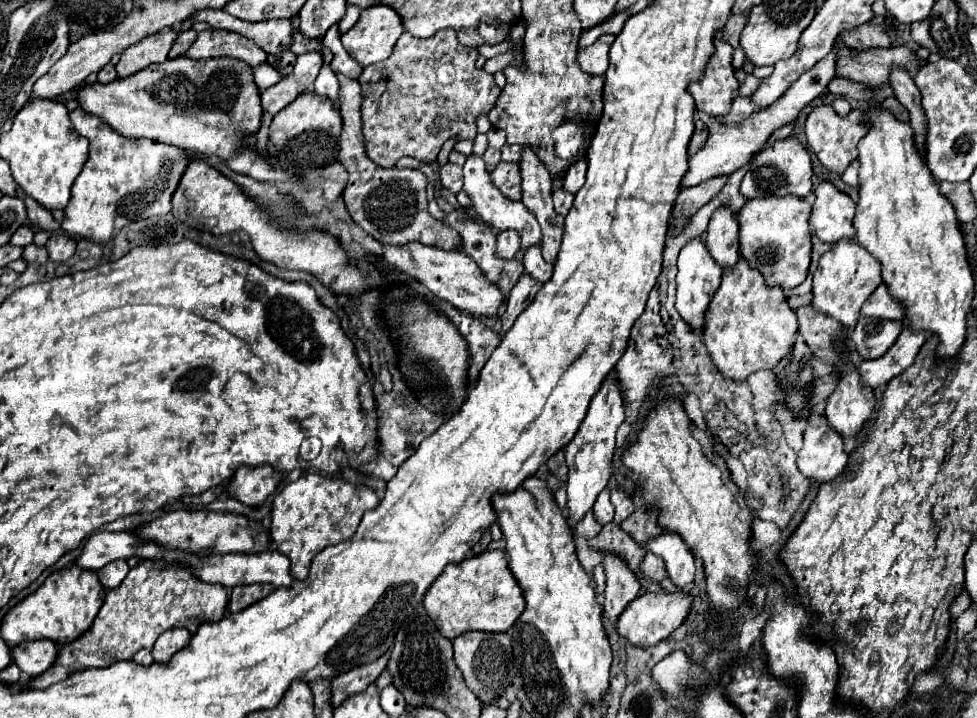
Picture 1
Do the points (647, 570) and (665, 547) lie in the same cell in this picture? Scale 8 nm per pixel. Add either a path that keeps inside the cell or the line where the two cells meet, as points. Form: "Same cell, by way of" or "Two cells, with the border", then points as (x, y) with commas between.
Two cells, with the border (646, 551), (651, 551), (653, 552), (653, 554), (660, 556), (664, 560), (668, 577)

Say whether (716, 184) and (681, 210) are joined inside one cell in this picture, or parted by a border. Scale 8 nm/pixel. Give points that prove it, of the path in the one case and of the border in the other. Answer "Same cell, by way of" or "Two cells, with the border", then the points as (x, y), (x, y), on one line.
Same cell, by way of (694, 195)

